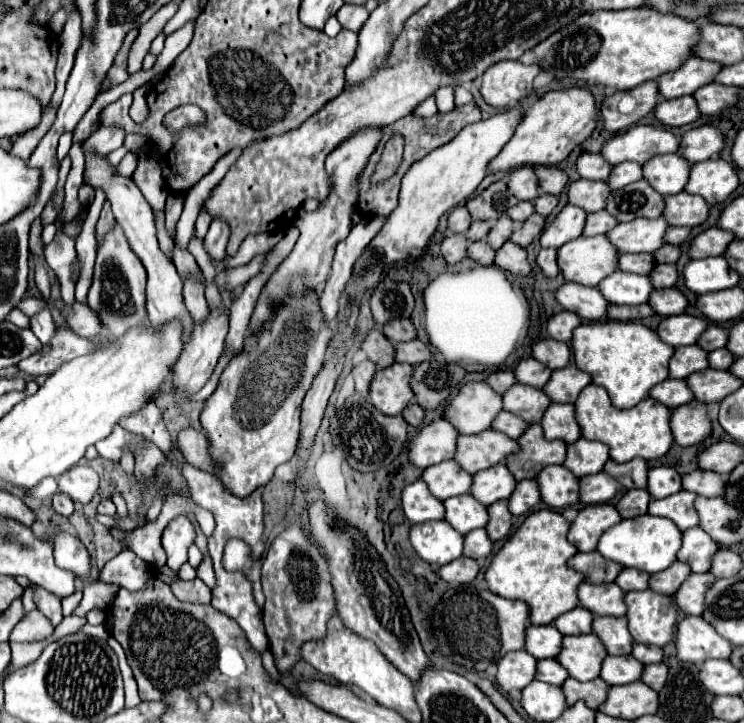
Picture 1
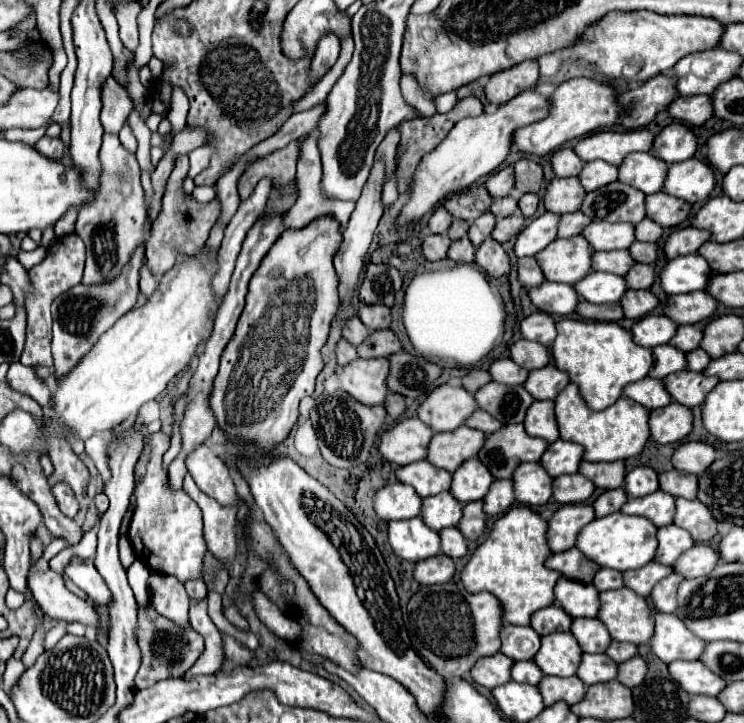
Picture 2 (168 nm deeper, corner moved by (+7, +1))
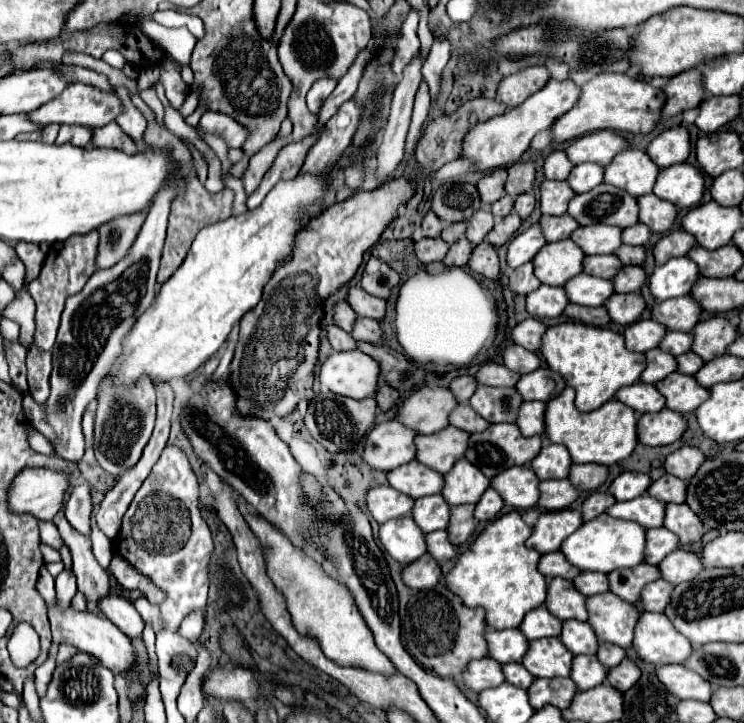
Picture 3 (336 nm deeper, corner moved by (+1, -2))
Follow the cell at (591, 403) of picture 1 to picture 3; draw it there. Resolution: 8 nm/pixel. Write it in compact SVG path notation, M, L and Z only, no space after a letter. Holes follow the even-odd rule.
M565 387L559 397L547 401L545 407L545 435L551 443L561 443L569 449L573 463L613 465L631 455L637 445L637 413L621 401L607 401L595 411L579 413L575 409L575 389Z

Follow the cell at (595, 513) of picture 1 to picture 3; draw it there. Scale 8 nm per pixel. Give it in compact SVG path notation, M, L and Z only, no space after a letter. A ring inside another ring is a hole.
M563 509L563 511L543 511L533 525L531 537L527 539L527 547L533 547L539 553L559 551L559 545L565 537L581 527L583 519L579 517L577 509Z

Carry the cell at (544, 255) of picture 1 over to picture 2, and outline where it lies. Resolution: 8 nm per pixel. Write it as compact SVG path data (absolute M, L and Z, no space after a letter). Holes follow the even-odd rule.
M525 256L525 258L519 258L517 262L517 272L519 272L519 280L523 286L539 286L545 276L543 276L543 270L539 268L537 264L537 258L535 256Z

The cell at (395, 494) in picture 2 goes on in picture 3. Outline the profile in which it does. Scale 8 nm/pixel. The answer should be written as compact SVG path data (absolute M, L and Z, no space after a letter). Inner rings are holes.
M389 485L371 487L367 491L367 509L377 523L409 515L413 499L391 489Z

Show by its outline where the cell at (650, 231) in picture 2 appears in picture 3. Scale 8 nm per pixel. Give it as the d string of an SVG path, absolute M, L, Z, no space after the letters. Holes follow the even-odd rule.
M635 223L621 231L621 239L627 245L645 245L649 241L649 235L651 235L651 231L641 223Z

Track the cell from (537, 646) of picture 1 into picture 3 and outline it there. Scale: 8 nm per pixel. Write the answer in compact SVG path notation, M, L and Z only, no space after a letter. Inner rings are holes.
M505 629L505 631L487 631L487 649L489 657L499 661L501 665L511 663L511 661L521 661L521 657L527 651L529 641L523 637L519 629Z

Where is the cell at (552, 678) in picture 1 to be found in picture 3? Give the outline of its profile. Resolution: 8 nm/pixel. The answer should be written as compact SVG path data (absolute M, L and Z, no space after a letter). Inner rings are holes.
M507 663L507 665L503 665L503 675L505 675L505 679L511 685L517 685L521 689L527 689L531 685L531 681L533 681L533 675L525 673L521 663Z

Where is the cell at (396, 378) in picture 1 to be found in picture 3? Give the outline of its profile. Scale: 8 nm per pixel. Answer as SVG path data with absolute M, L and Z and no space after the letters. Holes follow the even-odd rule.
M335 351L321 365L319 381L337 395L363 399L375 397L379 365L363 351Z

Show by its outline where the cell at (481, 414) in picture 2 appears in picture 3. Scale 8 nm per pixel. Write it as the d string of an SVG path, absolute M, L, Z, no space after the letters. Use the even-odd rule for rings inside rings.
M459 403L451 415L449 415L449 425L463 429L467 433L479 433L483 429L487 429L487 421L483 421L483 417L479 417L467 403Z

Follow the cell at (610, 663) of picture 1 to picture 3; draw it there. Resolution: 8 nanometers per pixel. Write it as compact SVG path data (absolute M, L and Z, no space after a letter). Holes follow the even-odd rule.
M595 655L593 657L573 657L569 679L573 679L579 691L601 685L605 681L605 675L607 675L607 669L603 669L603 665L595 661Z

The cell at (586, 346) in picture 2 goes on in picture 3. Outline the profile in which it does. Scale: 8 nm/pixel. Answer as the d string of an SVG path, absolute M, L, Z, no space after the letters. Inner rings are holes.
M577 321L549 327L543 335L539 351L547 367L551 371L557 371L565 379L565 383L577 391L575 407L583 413L599 409L599 405L613 399L621 387L635 383L645 365L643 353L631 353L625 349L623 335L611 329L591 327Z

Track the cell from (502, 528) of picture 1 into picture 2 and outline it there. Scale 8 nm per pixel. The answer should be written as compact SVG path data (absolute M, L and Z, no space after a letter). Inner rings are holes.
M483 500L477 502L469 502L463 506L463 518L457 526L461 530L461 534L467 540L477 540L485 534L487 528L487 514L483 512Z

